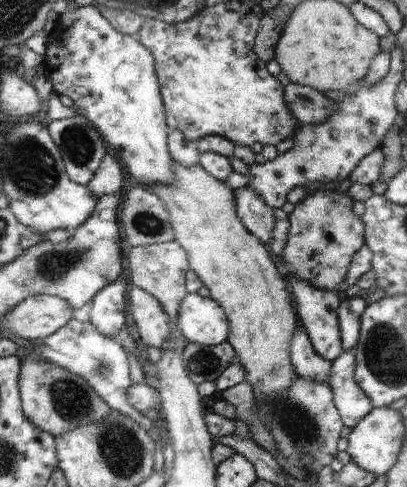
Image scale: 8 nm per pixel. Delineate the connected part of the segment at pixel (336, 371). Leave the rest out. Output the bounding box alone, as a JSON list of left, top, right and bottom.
[328,350,373,428]

